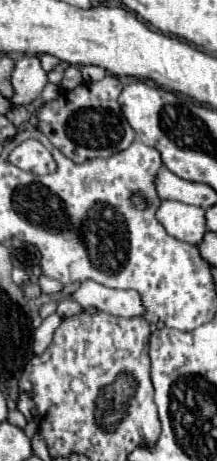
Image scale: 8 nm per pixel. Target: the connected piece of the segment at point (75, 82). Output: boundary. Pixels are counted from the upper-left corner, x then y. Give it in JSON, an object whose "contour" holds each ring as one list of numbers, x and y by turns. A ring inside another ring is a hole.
{"contour":[[68,66,66,72,64,72,64,80,62,80,62,90,72,90,74,86,80,86,82,84,82,74,80,74,80,68,78,66]]}

